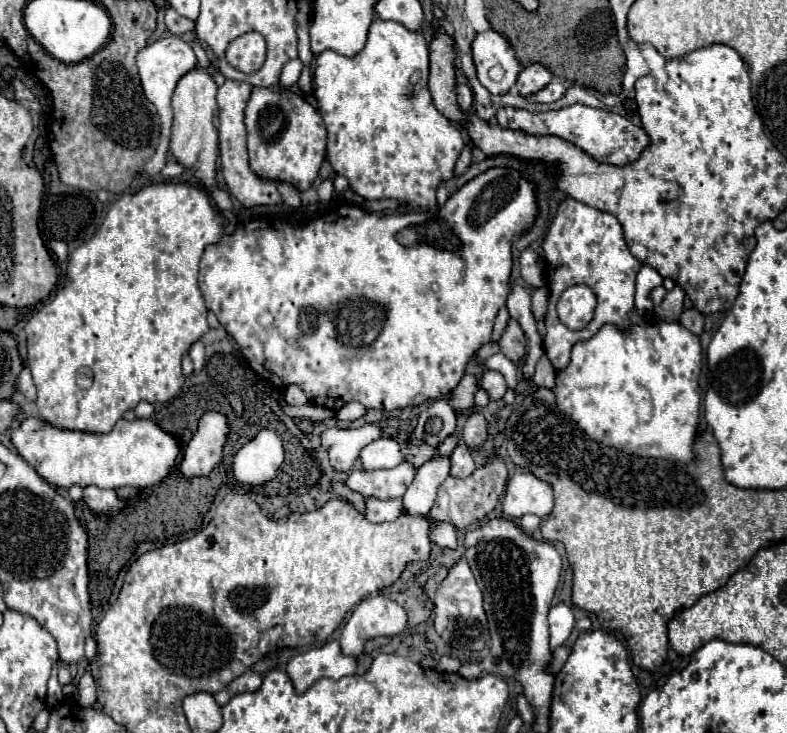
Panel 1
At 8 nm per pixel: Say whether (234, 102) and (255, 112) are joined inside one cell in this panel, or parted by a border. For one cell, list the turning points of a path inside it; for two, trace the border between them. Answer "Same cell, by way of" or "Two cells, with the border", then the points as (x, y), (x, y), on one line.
Two cells, with the border (253, 87), (252, 96), (248, 101), (248, 106), (245, 108), (244, 119), (247, 129), (249, 164), (256, 175), (277, 182)

